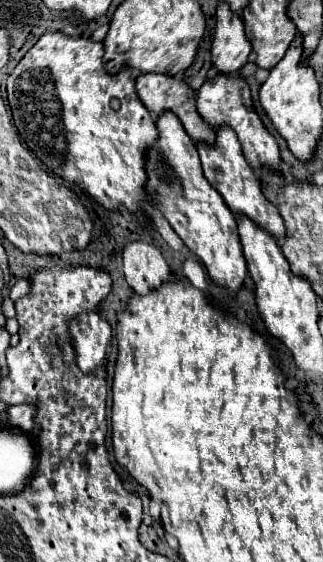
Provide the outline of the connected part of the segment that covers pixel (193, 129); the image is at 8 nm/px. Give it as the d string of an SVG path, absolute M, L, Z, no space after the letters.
M139 74L135 78L135 92L137 92L139 100L143 102L143 106L151 114L159 116L167 110L173 112L181 120L185 132L191 136L193 142L203 142L203 144L209 144L209 146L215 144L215 130L201 120L201 116L195 108L195 92L181 78L171 78L171 76L165 76L165 74Z

